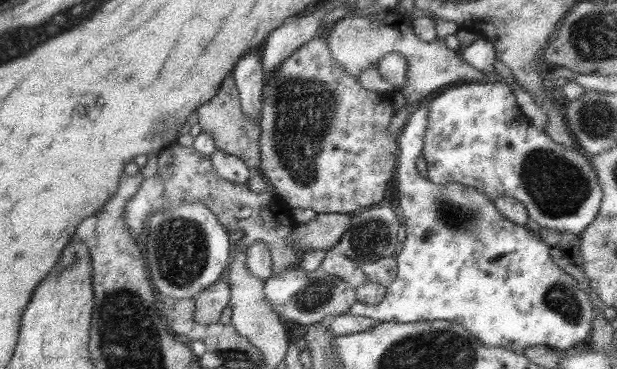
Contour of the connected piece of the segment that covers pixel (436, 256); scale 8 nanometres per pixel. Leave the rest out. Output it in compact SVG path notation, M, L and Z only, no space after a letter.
M415 105L408 119L405 121L403 128L396 137L397 151L396 151L396 166L394 169L394 177L397 180L398 203L399 212L403 216L403 229L405 229L405 240L401 242L401 249L395 255L395 273L394 278L389 285L385 287L385 294L379 303L375 305L365 305L359 301L349 305L346 313L354 315L355 317L373 318L379 322L395 322L395 323L409 323L425 321L451 321L460 325L469 335L475 337L483 347L500 347L501 349L508 349L513 352L523 352L529 347L537 348L538 346L551 348L552 350L563 351L586 343L587 337L590 335L590 327L592 319L594 318L594 309L590 299L586 293L578 286L576 279L566 274L561 268L557 267L551 261L549 246L533 234L525 226L515 225L507 221L480 191L473 187L462 187L457 183L448 183L447 185L435 185L427 178L422 177L415 168L415 161L422 153L423 136L425 131L425 124L427 124L427 105Z

